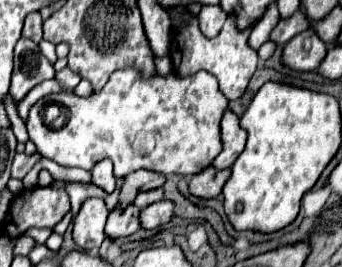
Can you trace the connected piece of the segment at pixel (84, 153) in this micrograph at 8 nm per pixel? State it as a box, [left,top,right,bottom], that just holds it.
[27,67,229,179]

